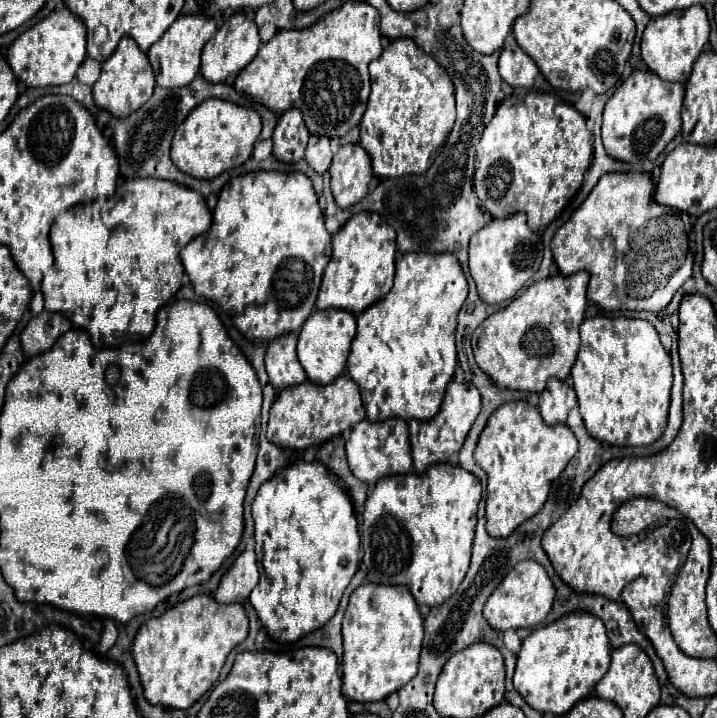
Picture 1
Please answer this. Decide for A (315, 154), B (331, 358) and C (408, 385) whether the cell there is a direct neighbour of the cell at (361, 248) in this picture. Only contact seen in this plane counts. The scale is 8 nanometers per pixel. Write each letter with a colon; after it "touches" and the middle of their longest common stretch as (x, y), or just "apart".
A: apart
B: touches (337, 308)
C: touches (386, 294)

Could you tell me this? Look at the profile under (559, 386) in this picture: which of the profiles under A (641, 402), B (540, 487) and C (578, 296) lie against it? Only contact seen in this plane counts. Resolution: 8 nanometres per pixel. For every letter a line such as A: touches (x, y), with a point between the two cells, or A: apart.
A: touches (574, 391)
B: touches (544, 420)
C: touches (554, 377)

